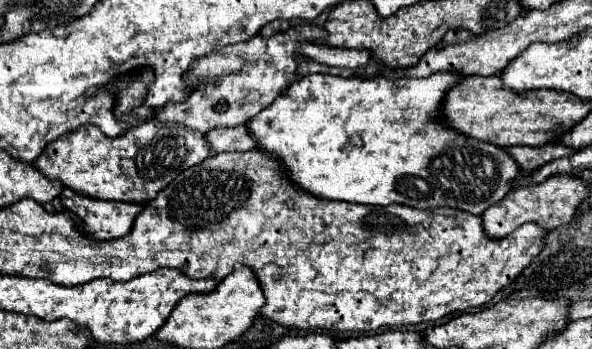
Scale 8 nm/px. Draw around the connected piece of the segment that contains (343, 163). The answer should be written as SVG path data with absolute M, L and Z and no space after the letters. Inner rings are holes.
M437 72L431 74L429 78L401 78L401 80L387 80L387 78L341 78L341 76L331 76L331 74L311 74L301 78L297 84L293 84L293 88L289 88L289 92L285 92L285 96L279 96L269 108L265 108L263 112L259 112L255 118L251 118L247 122L247 128L251 132L251 138L257 142L257 148L263 152L273 154L281 168L285 170L285 174L289 174L289 182L293 186L297 186L299 190L319 198L319 200L343 200L343 202L355 202L355 204L373 204L373 206L389 206L389 204L405 204L405 206L413 206L413 208L421 208L421 210L433 210L433 208L441 208L441 206L449 206L449 208L457 208L457 210L465 210L471 214L481 216L481 212L485 212L489 206L493 206L495 202L499 202L507 192L509 192L509 180L515 180L519 174L519 166L515 164L515 160L511 160L505 152L501 152L501 148L481 142L481 140L473 140L473 138L465 138L453 130L449 130L449 126L443 124L441 114L439 114L439 104L445 96L445 92L449 90L449 86L453 86L455 82L459 82L463 76L455 74L455 72ZM491 160L495 166L495 174L489 176L485 172L485 162Z

